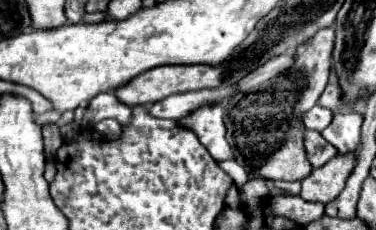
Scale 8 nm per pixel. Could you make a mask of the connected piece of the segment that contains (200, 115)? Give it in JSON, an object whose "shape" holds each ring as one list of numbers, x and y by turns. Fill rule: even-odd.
{"shape":[[210,105,210,109,200,109,198,113,194,113,192,117,184,117,184,121,180,121,184,127,188,125,188,129,196,131,196,135,200,137,200,143,206,145,208,153,212,153,212,157,216,157,216,161,226,161,226,159,234,159,234,153,226,141,226,127,224,127,224,113,222,113,222,105]]}

